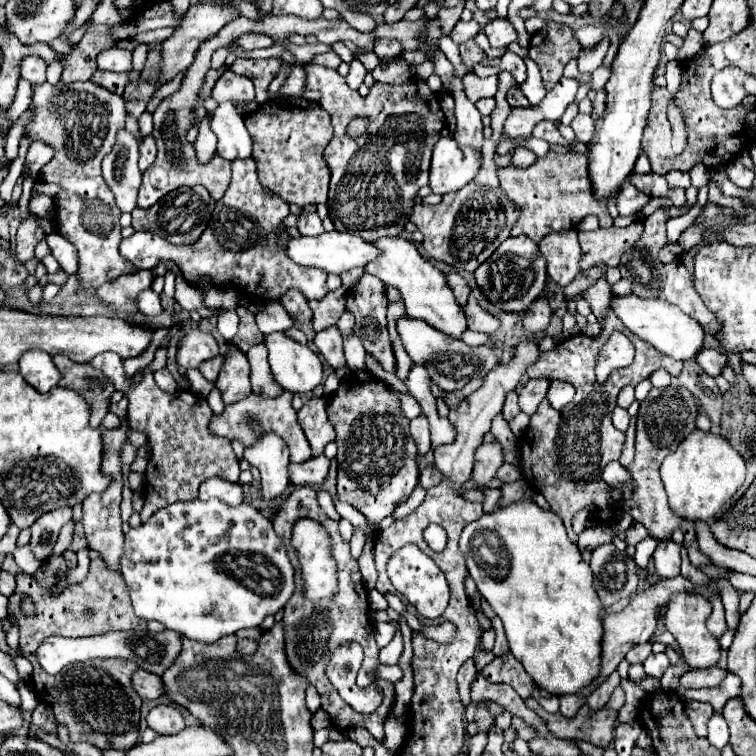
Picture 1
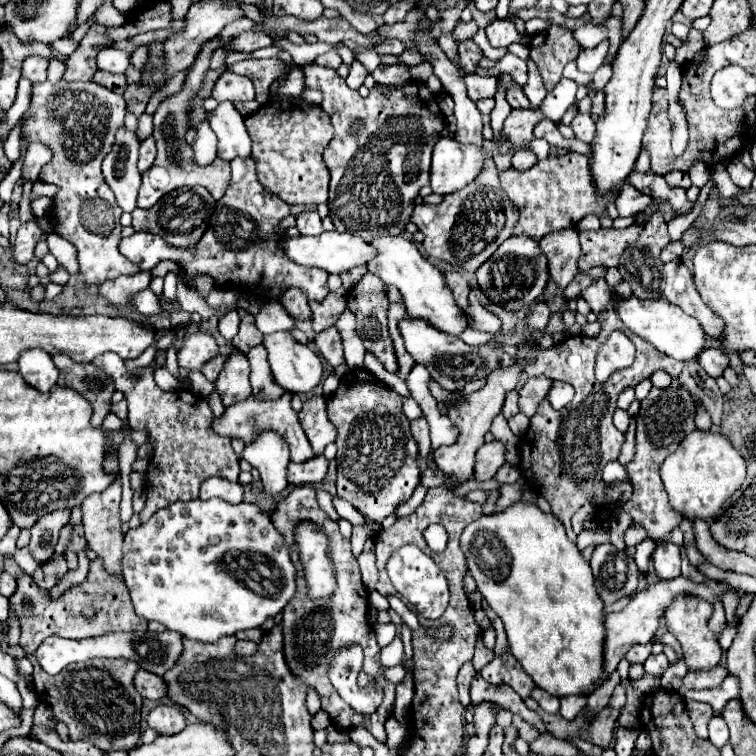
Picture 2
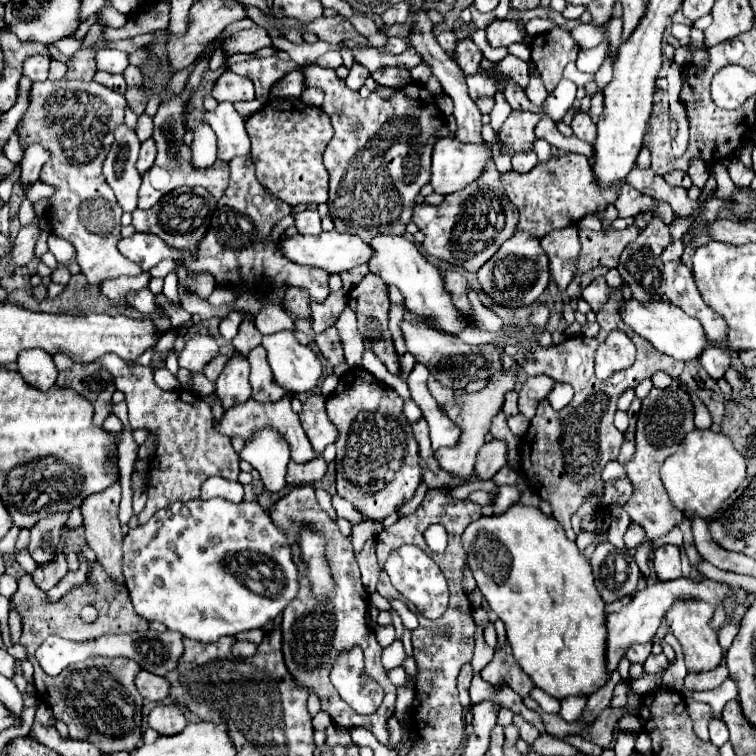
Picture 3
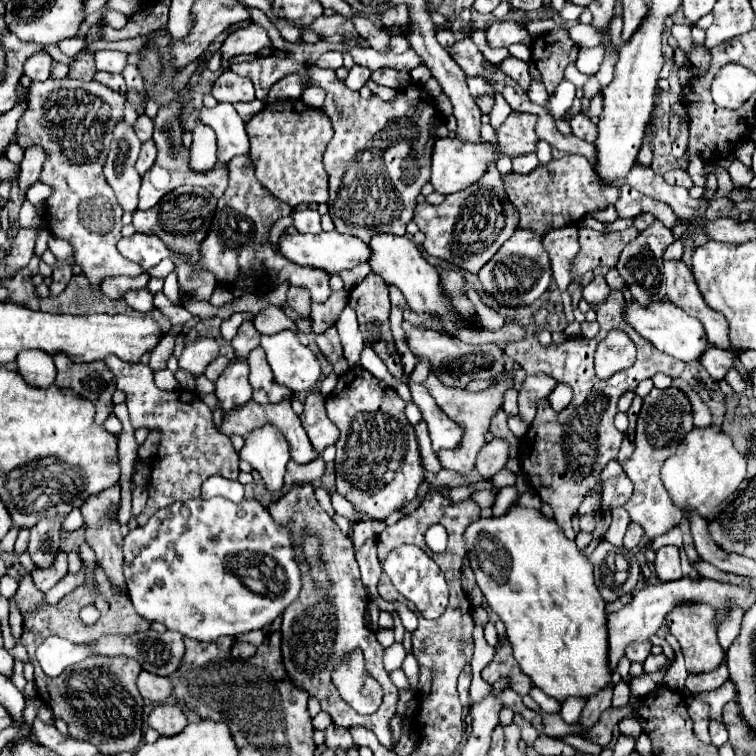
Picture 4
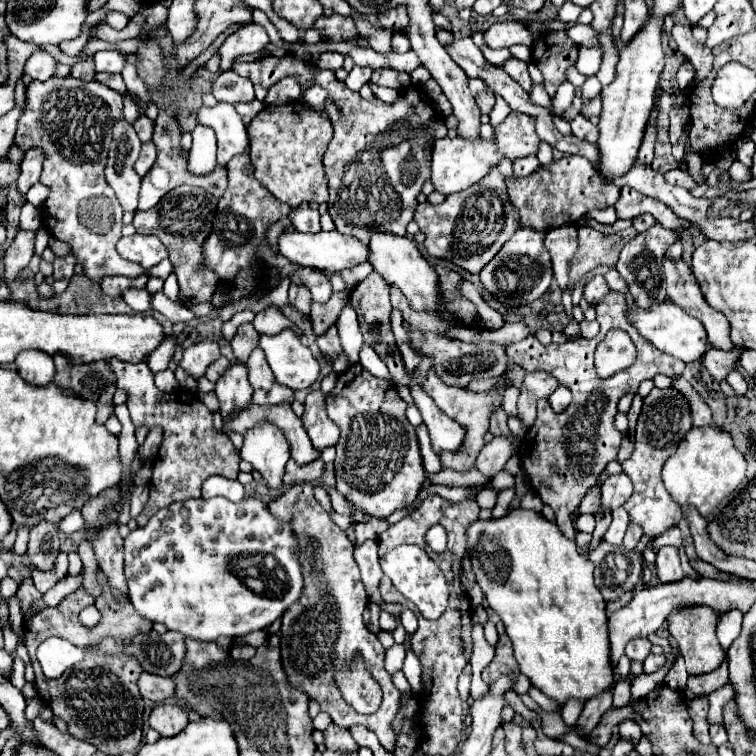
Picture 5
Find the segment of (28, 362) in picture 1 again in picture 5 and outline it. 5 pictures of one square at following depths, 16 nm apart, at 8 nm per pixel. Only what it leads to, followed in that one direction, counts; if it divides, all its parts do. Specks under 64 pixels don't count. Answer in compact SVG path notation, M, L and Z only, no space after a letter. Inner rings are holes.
M24 350L20 352L20 356L16 356L16 366L24 382L32 386L48 386L54 382L56 368L54 368L52 356L48 356L46 352Z

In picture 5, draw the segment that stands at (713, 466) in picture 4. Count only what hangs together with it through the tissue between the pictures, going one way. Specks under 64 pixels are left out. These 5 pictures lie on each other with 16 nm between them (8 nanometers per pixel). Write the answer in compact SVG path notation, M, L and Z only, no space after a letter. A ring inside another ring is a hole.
M694 426L678 444L676 454L672 454L662 468L662 480L672 500L676 500L680 506L696 508L702 516L708 516L726 496L730 496L740 486L744 476L744 456L734 448L730 434L716 430L714 426Z

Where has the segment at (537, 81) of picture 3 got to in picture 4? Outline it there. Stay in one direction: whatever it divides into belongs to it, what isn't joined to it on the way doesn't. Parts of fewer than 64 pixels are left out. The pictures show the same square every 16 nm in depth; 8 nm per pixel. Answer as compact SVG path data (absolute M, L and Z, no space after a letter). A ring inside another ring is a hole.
M536 78L530 80L530 88L526 90L526 94L528 94L528 98L530 98L534 104L540 104L540 106L544 106L544 100L548 98L548 92L546 92L544 84L542 84L540 80L536 80Z

